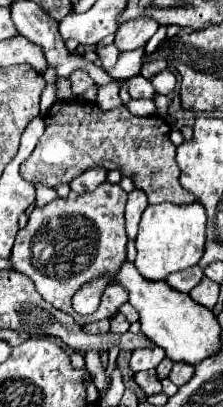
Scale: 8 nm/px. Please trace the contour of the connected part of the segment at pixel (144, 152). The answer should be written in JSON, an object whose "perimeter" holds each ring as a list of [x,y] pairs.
{"perimeter":[[[58,100],[44,118],[46,130],[36,144],[30,158],[20,166],[20,174],[28,182],[44,182],[52,188],[56,188],[62,182],[70,182],[82,172],[90,168],[104,168],[104,170],[120,170],[122,176],[134,178],[136,176],[136,188],[142,190],[148,196],[150,204],[160,202],[172,202],[172,204],[192,204],[198,198],[184,190],[180,184],[180,168],[176,164],[176,146],[170,142],[170,126],[160,116],[134,116],[126,110],[126,106],[118,106],[112,110],[100,110],[92,102],[80,102],[80,100]]]}

